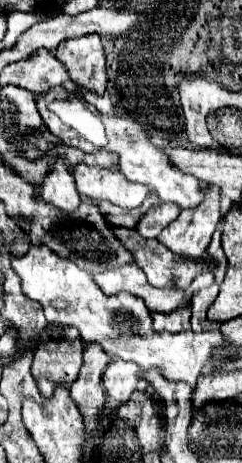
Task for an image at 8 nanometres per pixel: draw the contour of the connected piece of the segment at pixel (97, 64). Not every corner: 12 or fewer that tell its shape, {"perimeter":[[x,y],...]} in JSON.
{"perimeter":[[99,35],[63,41],[55,57],[83,91],[105,93]]}

